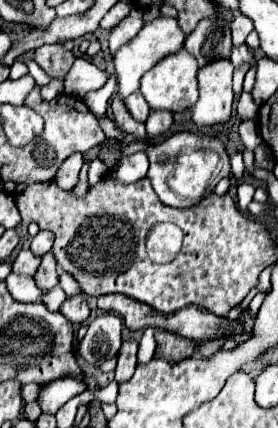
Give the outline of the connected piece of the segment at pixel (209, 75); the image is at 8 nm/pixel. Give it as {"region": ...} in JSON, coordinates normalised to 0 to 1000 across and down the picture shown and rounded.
{"region":[[[824,136],[752,145],[716,159],[716,234],[694,252],[709,294],[817,285],[838,248],[838,150]]]}

